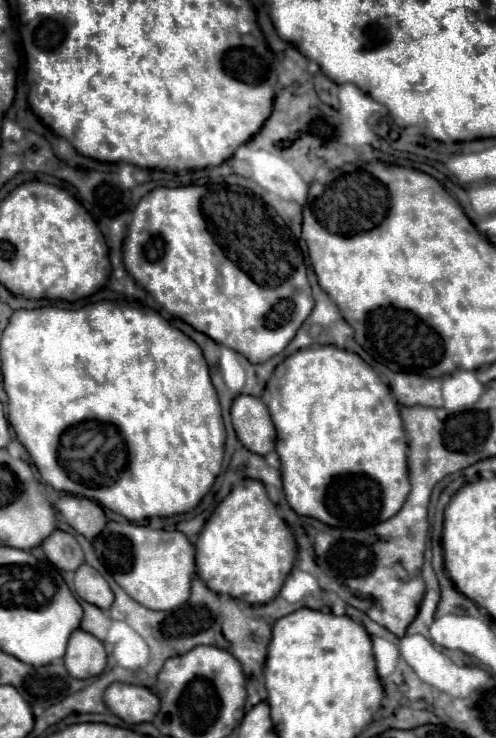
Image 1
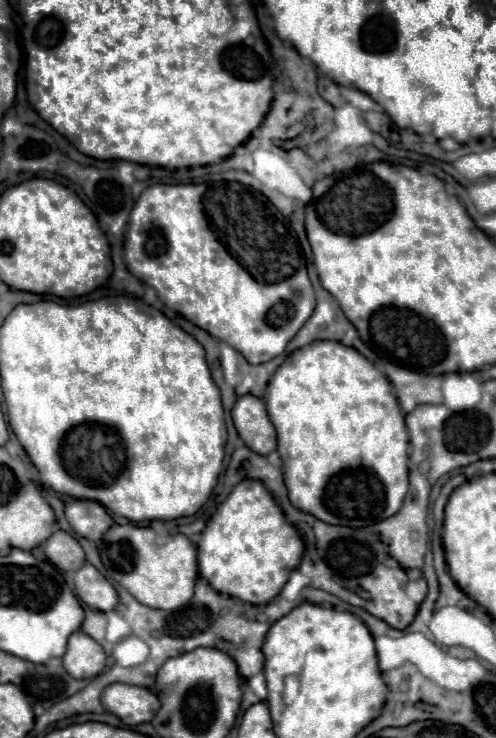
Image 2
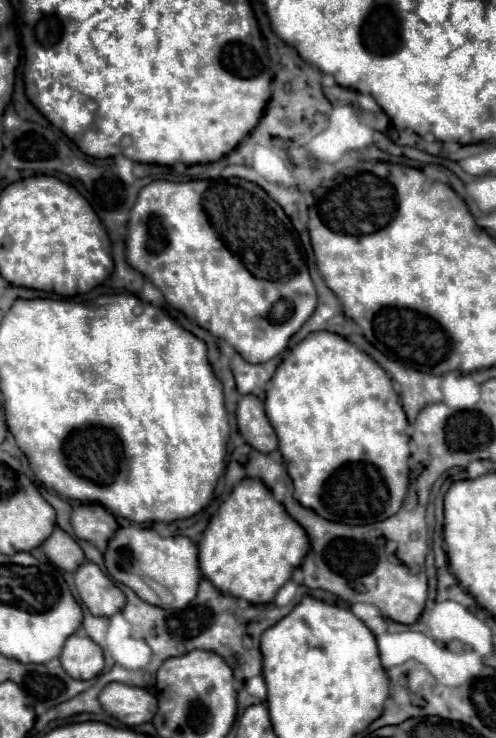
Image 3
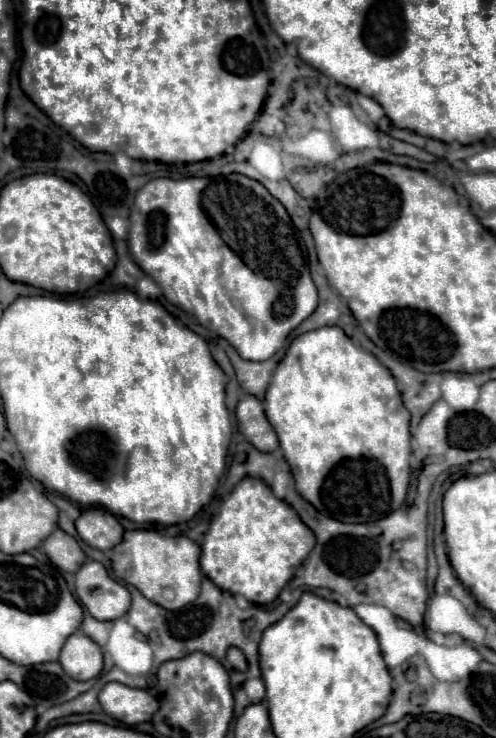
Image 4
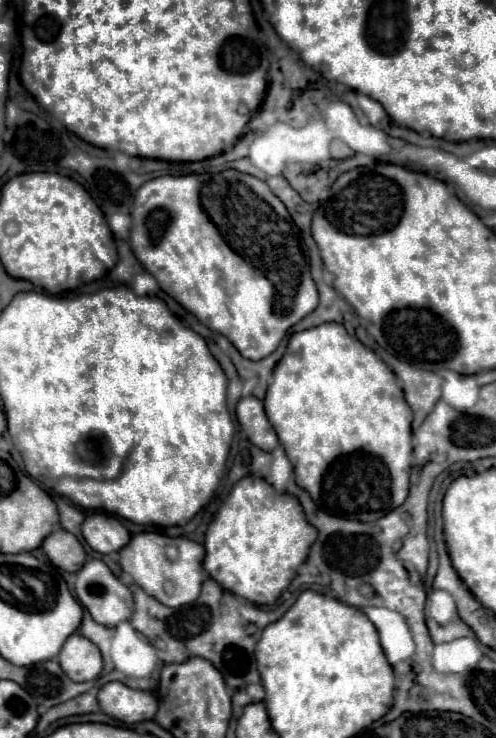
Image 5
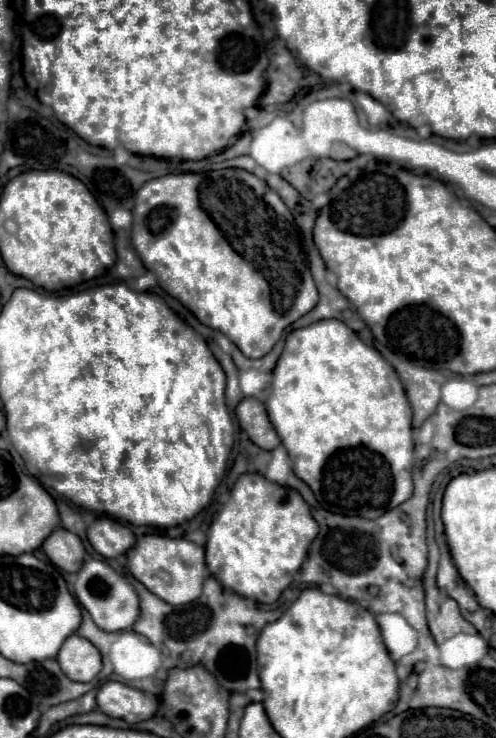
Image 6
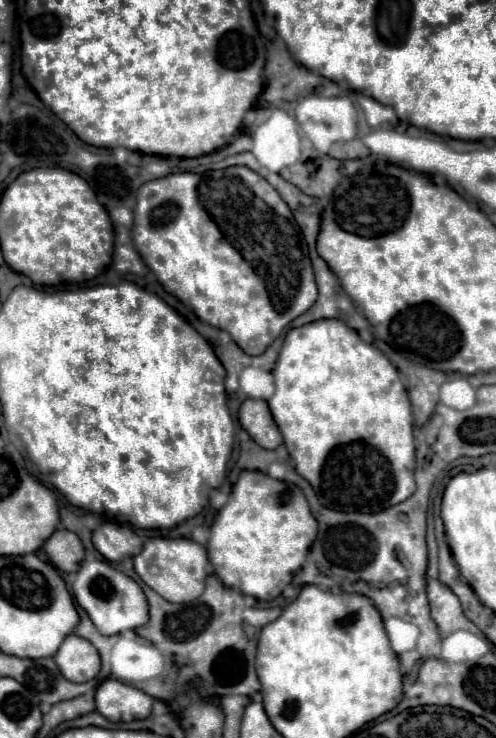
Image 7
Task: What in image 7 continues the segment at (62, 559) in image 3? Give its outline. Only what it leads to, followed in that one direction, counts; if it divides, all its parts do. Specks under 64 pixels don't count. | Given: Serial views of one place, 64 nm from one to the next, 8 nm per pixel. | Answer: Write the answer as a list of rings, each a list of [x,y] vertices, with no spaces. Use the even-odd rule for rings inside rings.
[[[66,528],[56,530],[50,540],[46,540],[44,550],[50,562],[62,572],[78,572],[84,560],[84,546],[80,538]]]

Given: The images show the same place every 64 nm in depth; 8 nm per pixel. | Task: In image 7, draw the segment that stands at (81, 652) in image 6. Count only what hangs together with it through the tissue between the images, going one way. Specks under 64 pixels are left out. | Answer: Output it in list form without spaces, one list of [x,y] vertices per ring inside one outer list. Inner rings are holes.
[[[70,634],[54,656],[58,670],[70,682],[88,682],[100,672],[100,654],[84,638]]]

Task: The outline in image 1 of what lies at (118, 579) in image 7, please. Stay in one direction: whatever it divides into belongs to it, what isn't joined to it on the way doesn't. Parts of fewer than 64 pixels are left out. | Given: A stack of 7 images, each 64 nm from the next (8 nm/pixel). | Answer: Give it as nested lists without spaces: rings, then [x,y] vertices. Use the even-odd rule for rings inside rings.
[[[82,564],[82,568],[76,570],[74,588],[82,600],[86,600],[102,610],[108,610],[114,602],[114,594],[110,590],[108,582],[102,578],[102,574],[98,570],[94,570],[88,564]]]

